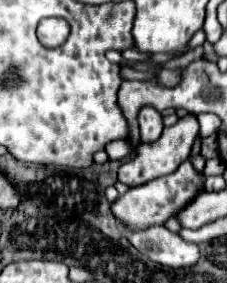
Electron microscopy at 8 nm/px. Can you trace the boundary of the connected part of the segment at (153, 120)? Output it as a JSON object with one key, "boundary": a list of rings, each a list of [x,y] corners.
{"boundary":[[[144,106],[138,114],[138,122],[140,122],[140,142],[152,144],[160,138],[164,126],[162,126],[162,116],[158,110]]]}

